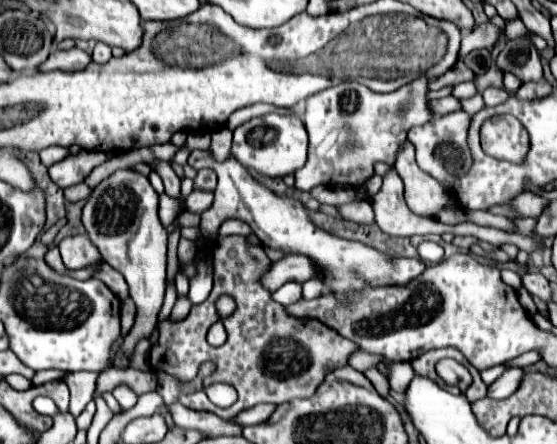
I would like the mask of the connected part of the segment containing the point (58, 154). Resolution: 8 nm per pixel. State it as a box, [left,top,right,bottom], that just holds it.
[40,147,68,167]

